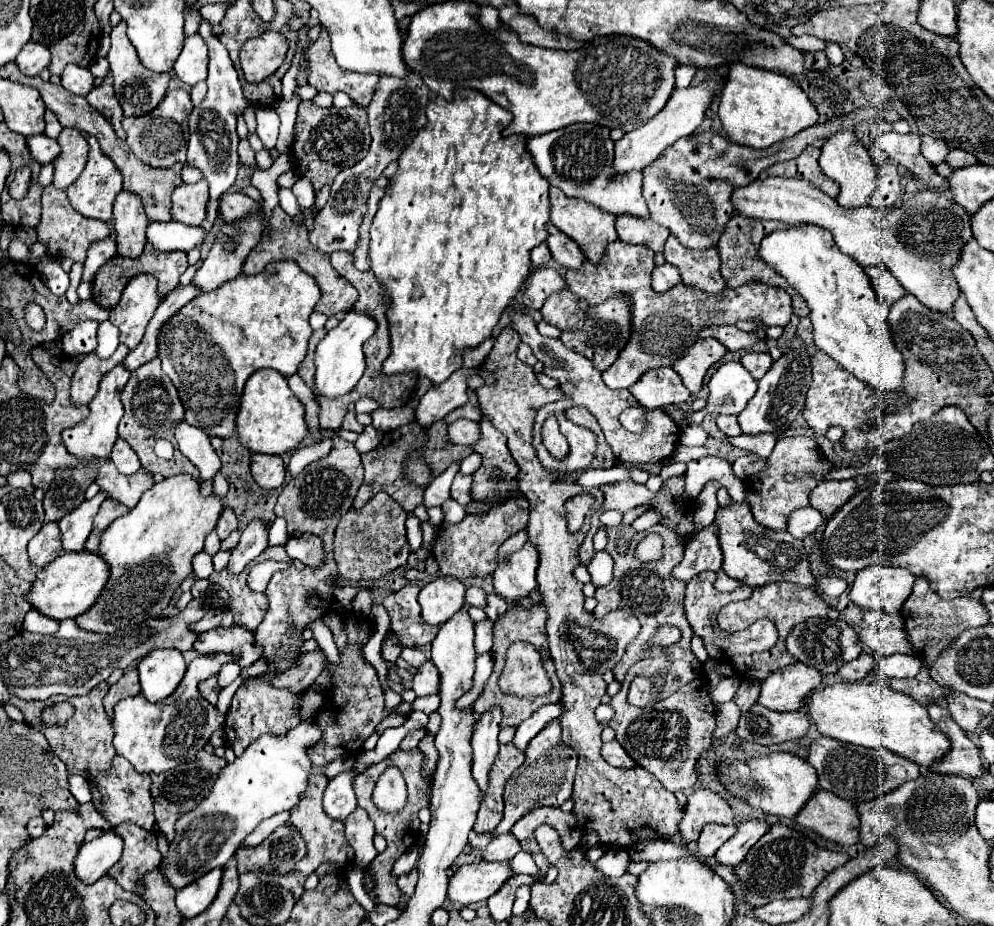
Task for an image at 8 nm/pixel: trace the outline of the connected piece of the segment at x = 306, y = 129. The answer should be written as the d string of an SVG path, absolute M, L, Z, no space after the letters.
M302 101L298 109L298 125L296 125L296 139L292 143L292 153L300 157L300 163L296 165L298 175L312 181L314 189L318 191L322 185L328 185L336 179L336 175L356 165L370 147L370 129L368 129L368 117L366 109L360 105L344 107L344 109L322 109L312 105L310 101Z

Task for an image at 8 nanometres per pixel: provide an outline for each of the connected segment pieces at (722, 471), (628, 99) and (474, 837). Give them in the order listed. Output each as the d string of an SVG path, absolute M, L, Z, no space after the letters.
M704 455L700 459L688 461L686 479L684 479L685 497L695 499L708 481L718 481L734 501L746 501L746 491L740 479L734 475L728 459Z
M444 1L420 9L420 13L414 13L408 27L408 39L404 41L402 55L406 65L420 73L430 91L444 99L452 99L452 91L456 87L472 87L482 91L500 107L508 111L512 109L514 121L508 129L504 129L504 137L516 133L542 135L574 123L602 123L610 129L620 127L622 131L632 131L662 111L670 99L678 61L676 57L658 51L648 41L626 35L604 35L586 43L586 47L578 51L548 51L522 41L500 41L494 31L486 31L478 23L476 15L470 13L472 9L474 5L470 1Z
M554 719L552 723L548 723L548 727L544 731L540 731L526 749L526 759L524 765L512 773L512 777L508 779L506 787L504 787L504 819L500 821L500 825L496 827L494 833L470 833L468 845L470 849L480 849L482 843L486 843L488 839L492 839L494 835L500 833L508 833L512 829L512 825L524 817L528 811L536 809L536 807L560 807L564 801L568 801L572 797L572 785L574 785L574 773L576 773L576 751L566 745L560 739L560 723Z

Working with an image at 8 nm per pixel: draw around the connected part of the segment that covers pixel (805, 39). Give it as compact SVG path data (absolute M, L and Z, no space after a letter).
M811 35L791 36L787 43L803 52L823 50L826 46L825 41Z

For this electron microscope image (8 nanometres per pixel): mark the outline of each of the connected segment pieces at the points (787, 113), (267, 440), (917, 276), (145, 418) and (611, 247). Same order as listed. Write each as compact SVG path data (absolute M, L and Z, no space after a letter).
M733 63L728 71L728 81L720 95L718 117L732 143L766 149L778 141L794 137L806 127L816 125L818 111L794 79L776 71Z
M260 369L250 375L240 397L240 407L236 415L236 431L240 443L252 453L282 455L286 451L296 451L306 437L304 405L288 389L286 377L274 369Z
M768 177L768 179L756 179L754 183L736 189L732 195L734 209L750 219L776 219L788 225L818 225L822 229L828 229L834 237L834 243L840 247L844 255L854 257L856 263L862 267L870 265L886 265L890 273L900 281L900 285L906 289L906 293L914 295L924 307L942 313L952 315L954 313L954 301L960 295L956 277L952 275L952 267L958 265L960 253L968 241L972 241L972 229L970 229L970 215L964 207L952 203L950 195L942 191L920 191L912 199L902 201L900 205L894 205L886 211L878 211L874 207L854 207L846 209L838 205L836 199L828 197L820 189L816 189L810 181L804 179L786 179L786 177Z
M160 359L148 361L144 367L138 367L136 371L132 371L126 387L120 393L120 399L124 405L124 417L118 425L118 435L136 451L142 467L148 469L150 473L160 473L162 477L186 473L192 479L200 479L198 469L190 461L186 461L186 457L180 451L176 451L174 459L170 459L170 461L164 461L164 459L156 457L156 453L154 453L156 439L168 439L174 443L174 427L184 419L182 401L178 397L174 383L170 381L170 377L162 371Z
M614 241L608 243L604 255L596 265L584 259L580 269L568 269L564 277L570 291L586 299L590 305L600 305L608 297L620 293L632 299L632 337L616 363L602 373L604 383L612 389L628 389L648 369L674 365L674 361L680 359L680 355L684 355L688 347L698 341L698 333L704 327L736 325L738 321L750 321L752 317L760 317L762 325L786 327L792 317L790 295L774 285L764 285L758 281L740 285L736 289L726 287L718 295L706 295L702 289L692 289L682 283L664 293L656 293L650 287L652 265L654 251L650 247Z

